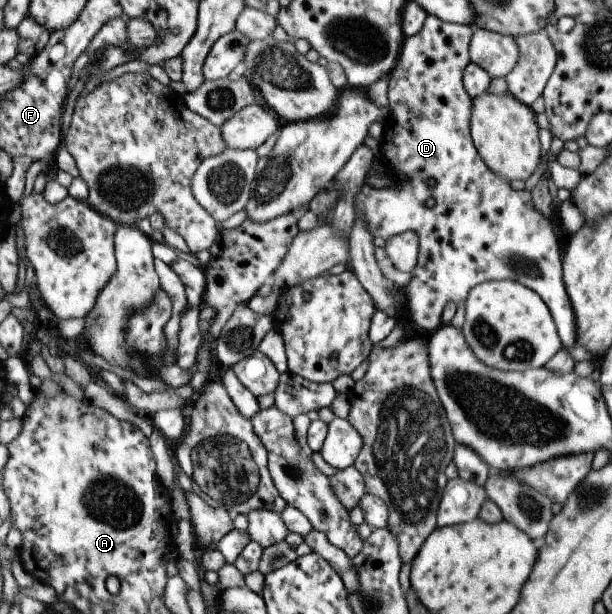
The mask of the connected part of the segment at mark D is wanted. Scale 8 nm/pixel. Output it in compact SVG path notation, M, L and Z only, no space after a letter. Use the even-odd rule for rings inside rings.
M429 16L424 19L424 22L422 23L422 28L419 29L419 31L412 36L407 36L402 41L402 44L400 45L400 50L397 55L397 59L395 60L395 65L393 66L393 69L388 73L388 86L386 91L387 101L388 101L388 112L386 113L386 116L384 117L384 120L381 121L382 124L382 134L380 135L380 139L378 140L379 144L379 153L374 156L376 163L382 168L382 171L377 171L377 169L373 169L376 172L378 172L380 175L384 175L387 177L390 181L389 186L386 187L373 187L369 186L369 184L363 182L359 189L357 190L357 193L353 196L352 202L354 205L354 215L355 217L360 216L362 220L365 222L366 228L368 229L368 232L372 235L372 237L381 237L381 239L387 239L388 236L394 235L394 234L400 234L401 232L411 230L416 233L416 236L418 237L418 256L416 259L415 267L410 271L411 278L409 279L409 282L403 286L399 291L402 295L402 305L404 306L404 313L406 316L410 318L413 323L415 323L415 327L419 327L419 333L423 334L425 336L429 335L435 329L441 325L440 323L440 315L442 314L442 309L445 307L445 304L447 302L453 302L455 305L459 305L459 303L464 303L465 298L467 297L468 291L477 284L493 281L493 280L513 280L516 282L519 282L521 285L524 285L526 288L529 288L531 291L534 291L540 298L541 301L545 302L545 305L547 306L547 309L549 310L551 319L553 320L554 326L556 327L556 332L558 335L558 338L560 339L560 342L562 343L563 347L573 347L576 343L576 337L575 337L575 322L574 322L574 313L571 307L571 302L569 301L569 298L567 297L564 283L562 282L562 269L561 269L561 257L563 252L563 244L562 242L559 242L557 240L557 237L555 237L555 233L553 233L553 227L551 227L550 223L546 220L545 216L542 216L533 205L531 194L527 191L514 191L509 186L509 182L502 177L496 176L493 172L490 171L490 169L485 165L485 162L481 159L481 156L476 152L475 147L473 147L472 141L470 140L470 133L469 133L469 120L470 120L470 97L465 93L465 90L462 86L462 71L465 65L467 65L467 62L470 61L468 56L468 45L470 37L473 35L474 29L471 25L459 25L459 24L452 24L449 22L442 22L440 19L437 19L436 17ZM427 197L433 197L435 203L433 207L427 208L424 204L425 199Z

